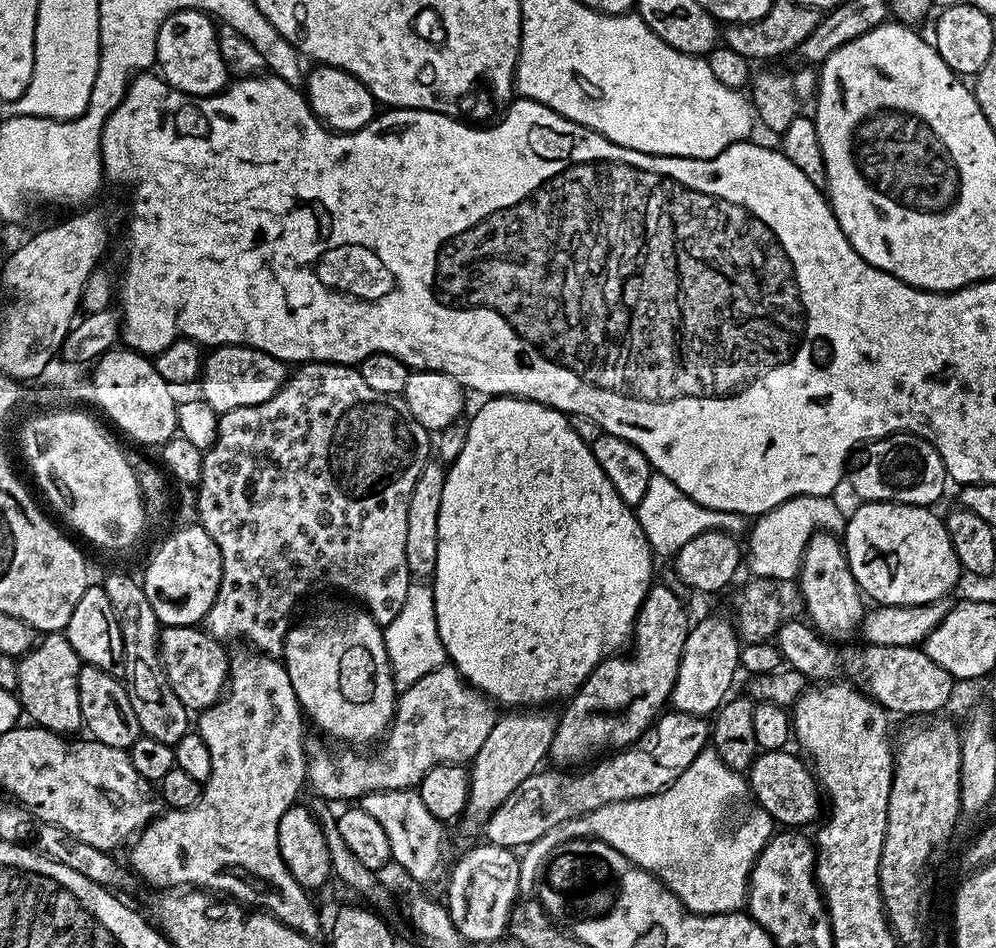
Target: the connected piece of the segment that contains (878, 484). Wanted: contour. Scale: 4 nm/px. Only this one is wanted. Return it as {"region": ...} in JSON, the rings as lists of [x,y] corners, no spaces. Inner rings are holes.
{"region":[[[901,430],[892,436],[884,436],[880,440],[870,440],[867,444],[857,448],[846,465],[846,484],[856,491],[855,499],[860,502],[882,500],[894,504],[932,506],[944,492],[946,473],[942,458],[931,440],[924,440],[912,432]]]}

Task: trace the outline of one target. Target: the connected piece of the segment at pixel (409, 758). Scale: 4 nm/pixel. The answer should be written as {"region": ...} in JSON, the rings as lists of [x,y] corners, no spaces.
{"region":[[[445,662],[445,664],[438,670],[434,670],[430,674],[426,674],[426,678],[422,678],[418,682],[414,682],[414,686],[403,689],[396,697],[396,709],[392,715],[392,722],[388,725],[387,732],[384,733],[382,739],[375,745],[376,752],[368,752],[372,750],[344,750],[339,756],[336,752],[331,752],[322,741],[316,740],[307,745],[306,755],[308,757],[308,774],[306,777],[307,783],[312,784],[312,792],[317,796],[323,796],[325,800],[329,802],[337,802],[336,800],[348,800],[344,802],[354,802],[360,797],[370,794],[371,792],[389,792],[390,790],[402,790],[403,788],[415,789],[422,782],[422,778],[426,778],[426,774],[430,774],[430,770],[434,770],[434,766],[439,764],[463,764],[467,765],[476,755],[478,750],[482,750],[482,745],[486,742],[486,737],[490,734],[490,730],[494,730],[496,721],[498,719],[498,708],[493,701],[489,700],[484,693],[480,692],[476,688],[473,688],[468,681],[463,680],[460,676],[460,671],[457,668],[453,668],[451,663]]]}

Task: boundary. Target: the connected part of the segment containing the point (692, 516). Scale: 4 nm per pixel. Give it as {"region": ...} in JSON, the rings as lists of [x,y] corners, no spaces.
{"region":[[[659,474],[652,475],[650,483],[646,485],[646,494],[642,497],[642,502],[635,505],[634,511],[642,526],[642,534],[646,534],[646,542],[652,547],[657,557],[675,557],[676,552],[682,550],[682,546],[686,546],[690,538],[698,538],[698,534],[717,530],[740,534],[744,524],[746,528],[745,517],[739,516],[737,512],[710,510],[694,502],[694,498],[682,494],[682,490],[678,490],[678,486],[670,482],[670,478]]]}

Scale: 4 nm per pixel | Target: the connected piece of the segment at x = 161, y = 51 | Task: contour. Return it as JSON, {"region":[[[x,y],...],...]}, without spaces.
{"region":[[[183,8],[170,14],[158,30],[156,64],[162,79],[172,88],[191,96],[215,96],[221,92],[229,83],[230,73],[222,62],[216,30],[213,17],[203,10]]]}

